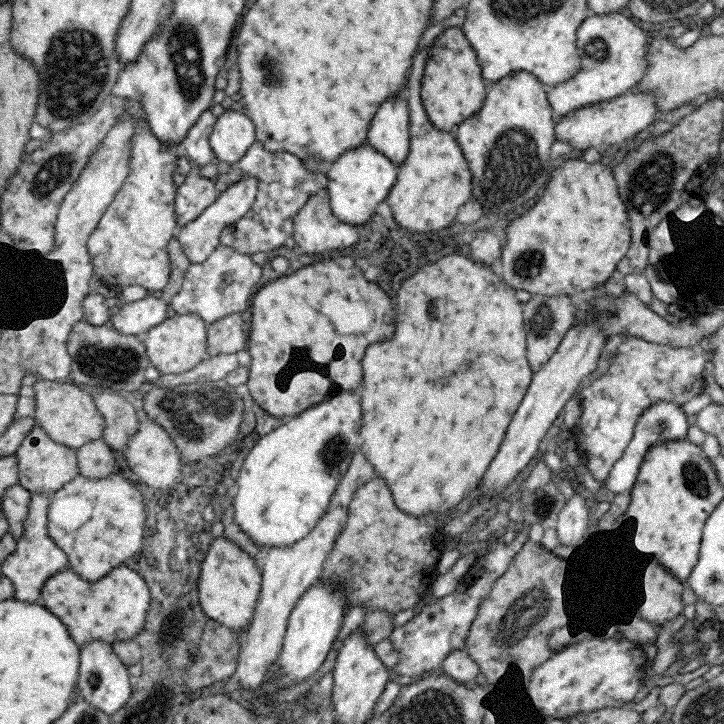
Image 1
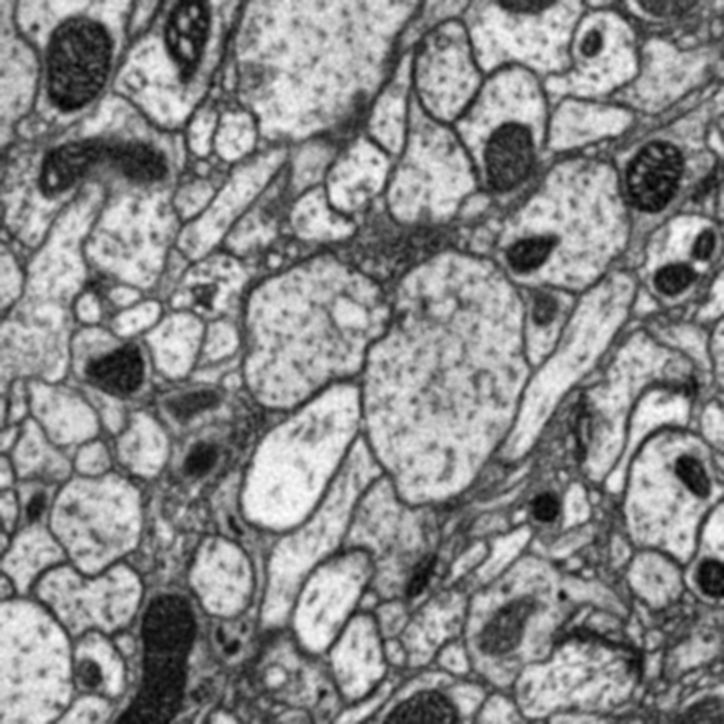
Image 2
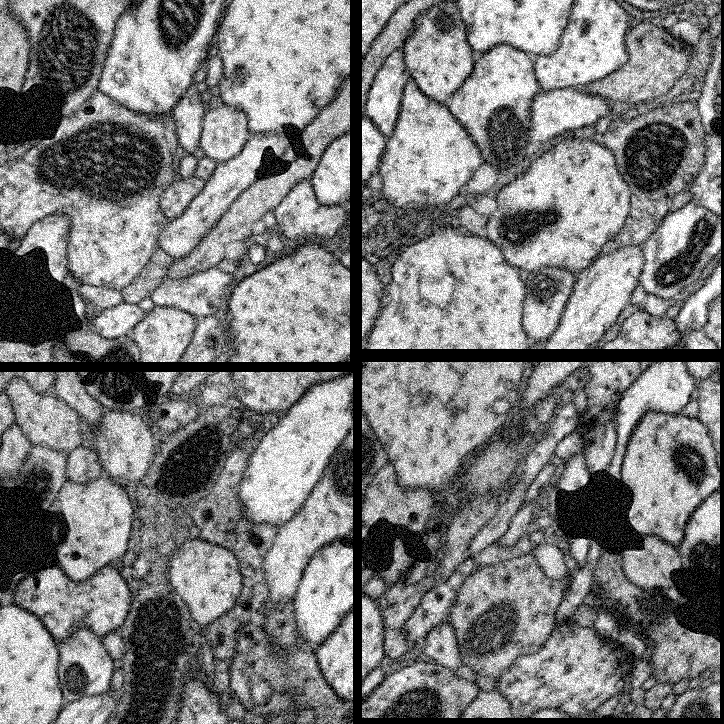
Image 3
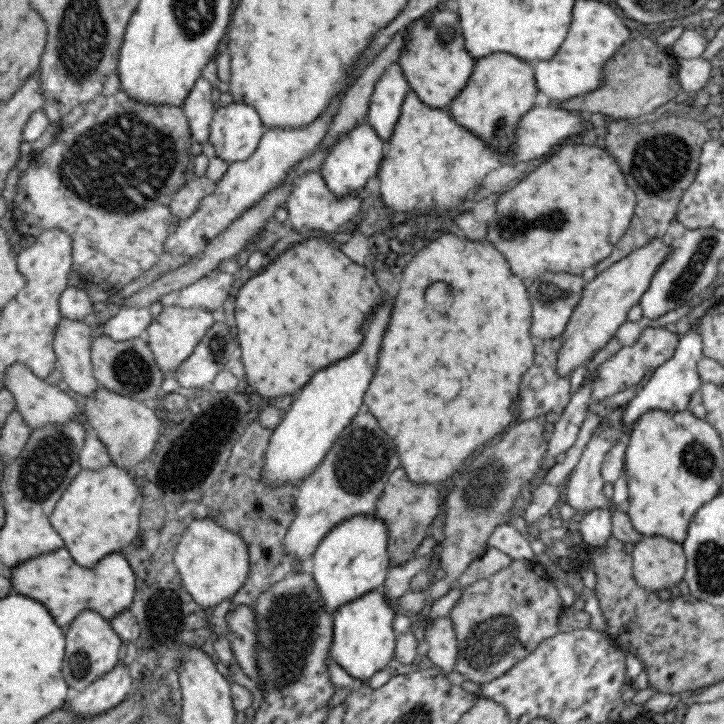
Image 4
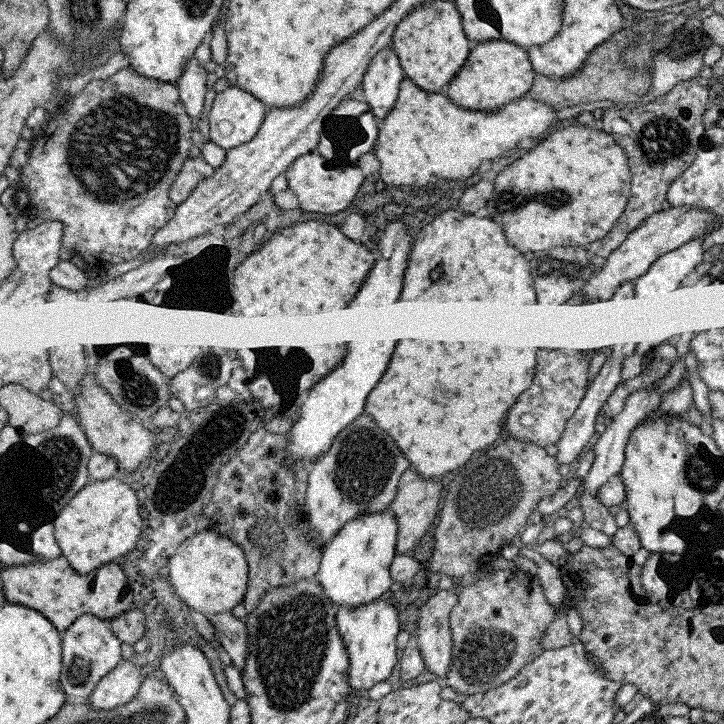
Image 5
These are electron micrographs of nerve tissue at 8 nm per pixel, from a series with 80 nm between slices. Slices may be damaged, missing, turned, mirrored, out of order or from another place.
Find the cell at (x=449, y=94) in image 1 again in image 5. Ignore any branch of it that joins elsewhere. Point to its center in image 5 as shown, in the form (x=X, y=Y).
(x=430, y=42)

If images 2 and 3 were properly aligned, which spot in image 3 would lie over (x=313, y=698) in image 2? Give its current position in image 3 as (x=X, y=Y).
(x=304, y=708)

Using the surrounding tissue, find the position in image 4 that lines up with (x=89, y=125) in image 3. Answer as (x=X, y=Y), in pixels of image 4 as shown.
(x=102, y=126)

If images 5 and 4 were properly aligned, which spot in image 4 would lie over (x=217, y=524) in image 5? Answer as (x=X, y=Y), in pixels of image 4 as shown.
(x=216, y=507)

